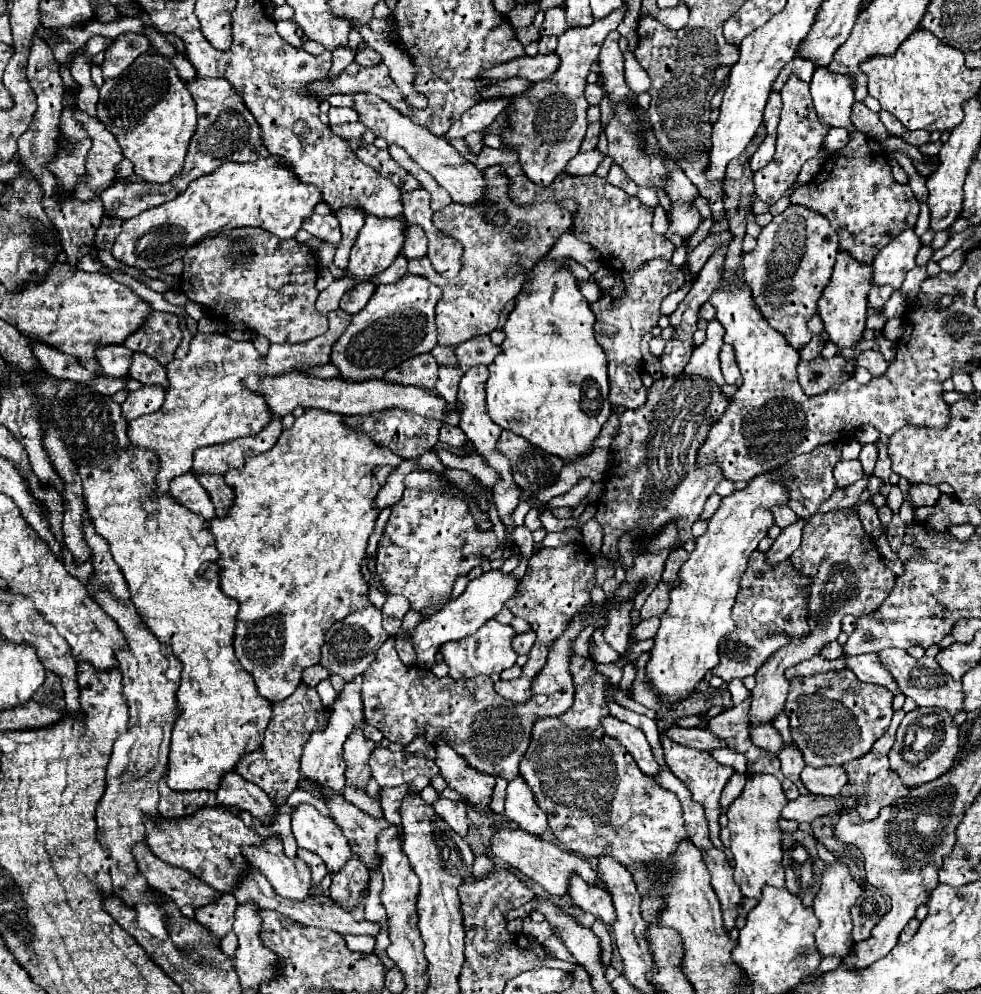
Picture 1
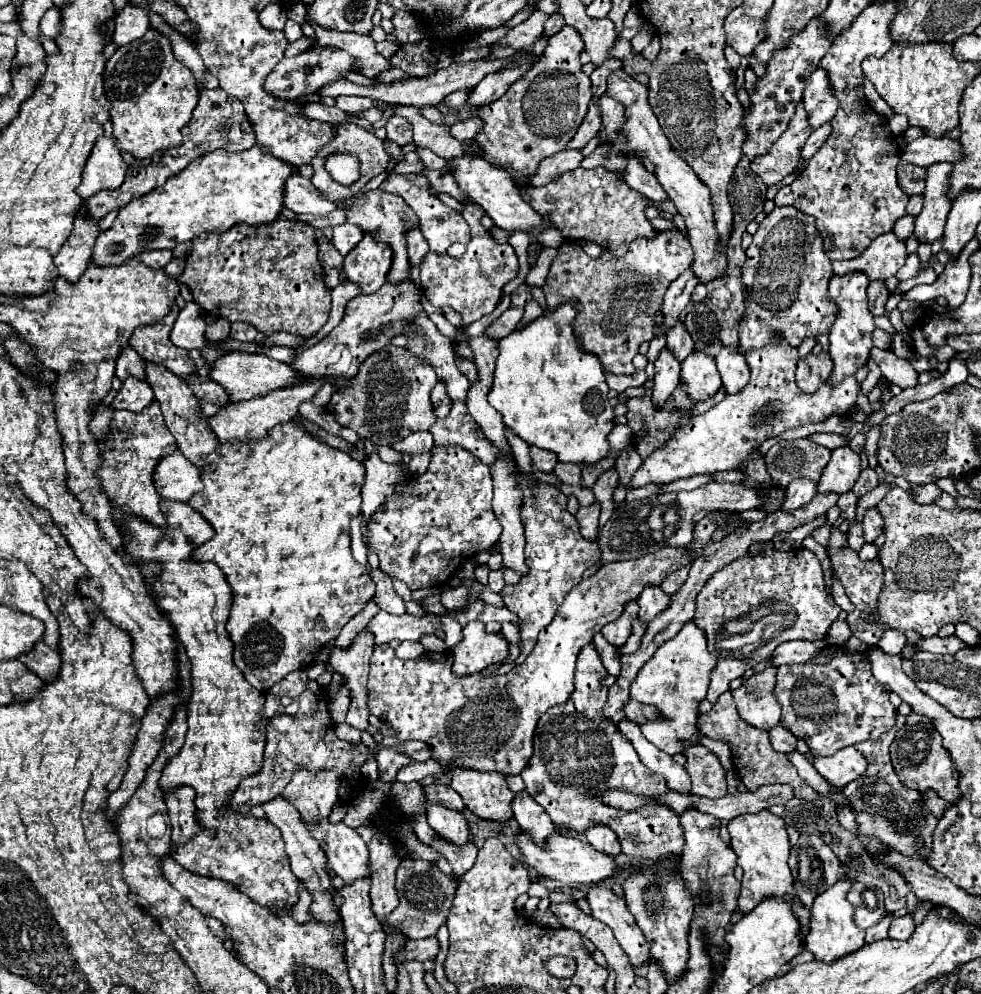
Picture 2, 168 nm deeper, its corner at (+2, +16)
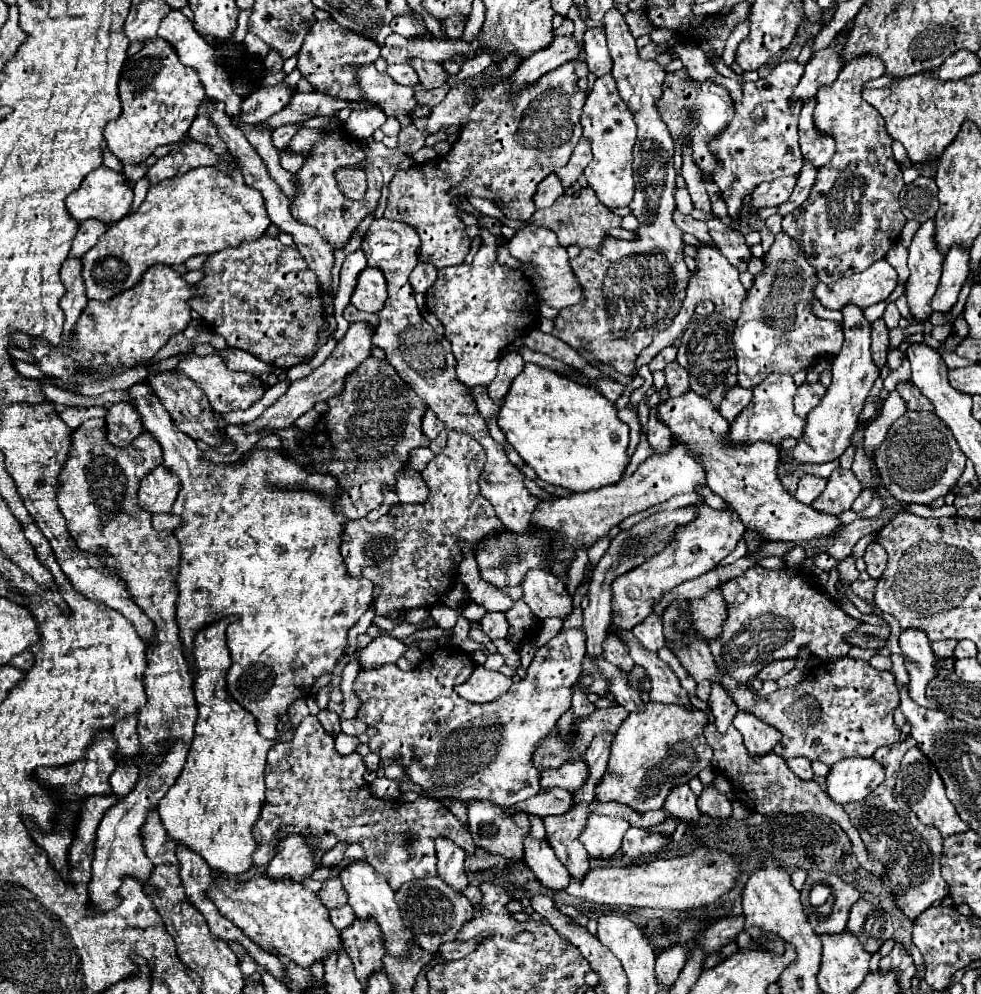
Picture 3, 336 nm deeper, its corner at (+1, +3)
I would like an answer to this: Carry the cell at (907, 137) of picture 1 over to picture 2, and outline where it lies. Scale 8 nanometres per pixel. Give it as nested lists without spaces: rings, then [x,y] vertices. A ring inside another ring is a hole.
[[[894,114],[894,116],[888,120],[888,126],[890,126],[892,134],[898,136],[898,134],[904,134],[910,124],[908,124],[908,120],[904,118],[904,114]]]

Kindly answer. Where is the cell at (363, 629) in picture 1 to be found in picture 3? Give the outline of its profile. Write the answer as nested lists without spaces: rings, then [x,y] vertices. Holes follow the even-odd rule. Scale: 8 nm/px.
[[[345,719],[345,721],[341,721],[341,729],[343,729],[345,735],[359,737],[361,733],[367,731],[367,725],[363,721],[359,721],[359,719]]]

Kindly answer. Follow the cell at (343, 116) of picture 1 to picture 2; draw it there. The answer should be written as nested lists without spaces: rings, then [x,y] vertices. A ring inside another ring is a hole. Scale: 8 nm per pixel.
[[[338,96],[336,98],[336,108],[344,112],[356,112],[356,110],[366,110],[372,108],[370,98],[360,98],[360,96]]]

